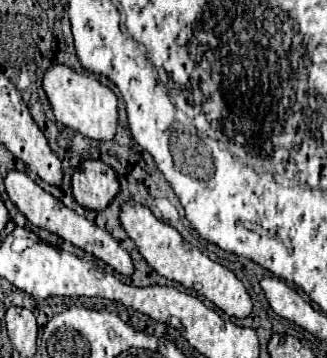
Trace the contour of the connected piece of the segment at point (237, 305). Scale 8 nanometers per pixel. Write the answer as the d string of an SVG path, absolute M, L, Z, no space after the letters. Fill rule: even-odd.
M131 199L125 201L121 205L121 213L119 213L119 221L123 225L123 229L127 231L127 235L135 241L137 251L141 253L141 257L163 277L181 283L183 287L207 297L209 301L213 301L225 315L229 317L247 317L253 309L251 297L247 293L247 289L243 287L243 283L223 265L211 261L205 253L201 253L197 247L193 247L191 243L187 243L179 231L175 227L171 227L169 223L159 221L147 207L143 205L135 205Z

